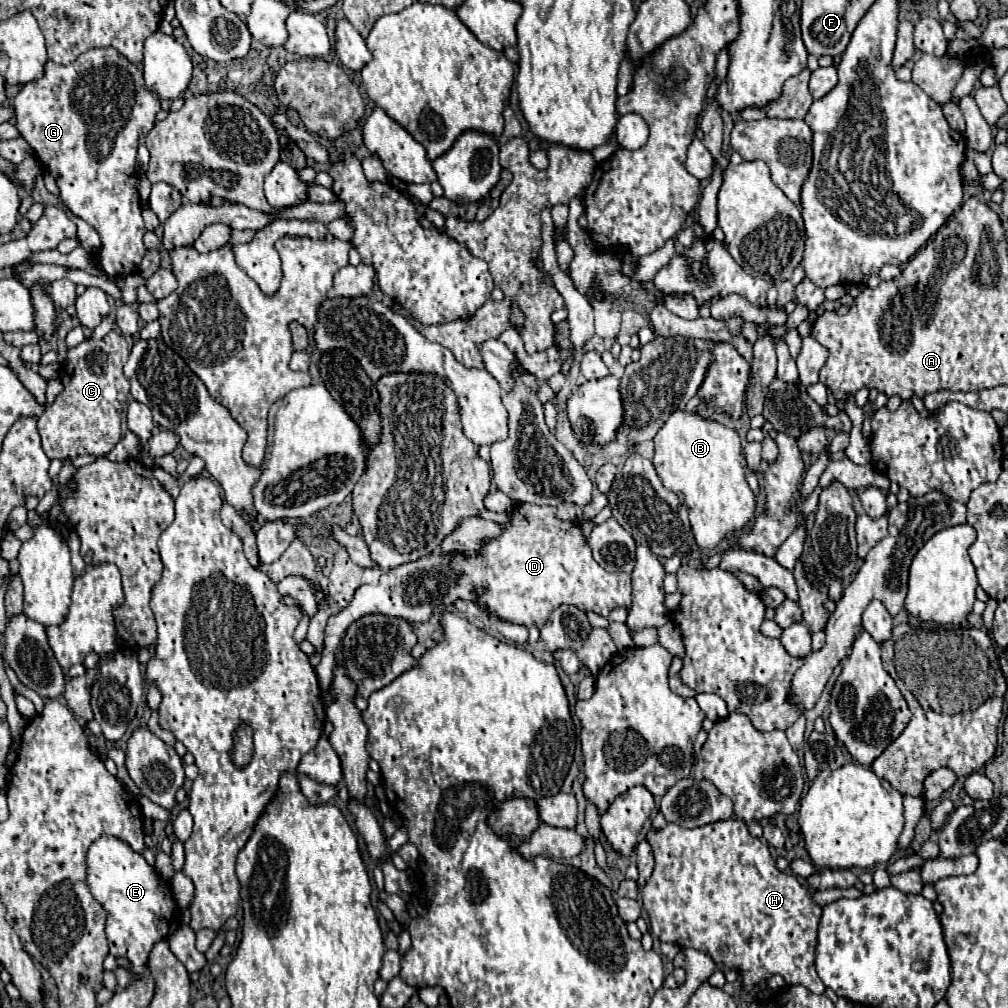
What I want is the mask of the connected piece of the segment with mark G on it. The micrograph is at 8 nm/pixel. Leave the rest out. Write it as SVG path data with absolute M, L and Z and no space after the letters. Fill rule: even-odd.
M111 46L87 50L67 66L57 66L55 62L47 60L43 78L27 82L17 94L13 108L19 134L35 150L45 170L57 180L65 204L75 216L83 218L99 232L99 268L103 268L111 276L129 276L139 272L139 264L145 254L143 234L147 232L147 228L141 216L135 156L139 148L139 138L149 134L149 130L155 126L157 112L161 110L159 98L151 90L147 90L143 82L141 68L129 62Z

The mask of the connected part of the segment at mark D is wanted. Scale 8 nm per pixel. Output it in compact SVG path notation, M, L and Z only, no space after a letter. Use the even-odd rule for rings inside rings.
M521 504L517 506L511 516L509 516L509 524L501 526L503 534L497 540L489 540L483 544L483 548L479 550L477 556L467 556L463 558L463 554L431 554L425 558L419 558L415 562L409 564L401 564L389 572L385 572L379 580L379 584L363 584L351 604L341 610L336 615L332 615L325 628L325 656L321 658L321 664L315 668L317 672L317 680L319 686L323 690L323 694L329 690L329 684L333 680L333 660L335 660L335 650L339 644L339 636L347 630L347 626L351 622L355 622L357 618L369 616L369 614L385 614L385 616L397 616L397 618L407 618L409 622L425 622L429 620L431 612L435 606L443 606L443 604L451 604L457 598L463 600L475 600L473 588L483 588L483 606L493 612L495 616L507 620L507 622L515 622L515 624L525 624L527 628L535 622L537 626L543 626L545 620L549 618L551 610L561 606L561 604L571 604L577 606L581 610L591 610L597 612L601 616L609 616L611 610L615 608L631 608L631 578L629 574L621 572L621 574L611 574L605 572L591 556L591 550L581 534L581 528L573 522L563 522L555 518L555 508L551 506L533 506L533 504Z

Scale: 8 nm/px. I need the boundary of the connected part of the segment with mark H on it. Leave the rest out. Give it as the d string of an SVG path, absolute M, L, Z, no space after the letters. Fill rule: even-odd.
M743 820L713 822L699 828L681 828L667 822L661 830L649 830L647 842L653 848L655 868L647 884L641 888L643 908L649 914L651 930L661 942L673 942L681 948L695 948L711 954L715 962L739 966L745 988L751 988L763 978L781 974L789 986L801 984L815 994L823 994L825 986L815 970L817 924L821 906L811 900L809 888L801 886L793 874L775 866L769 846L753 838Z

